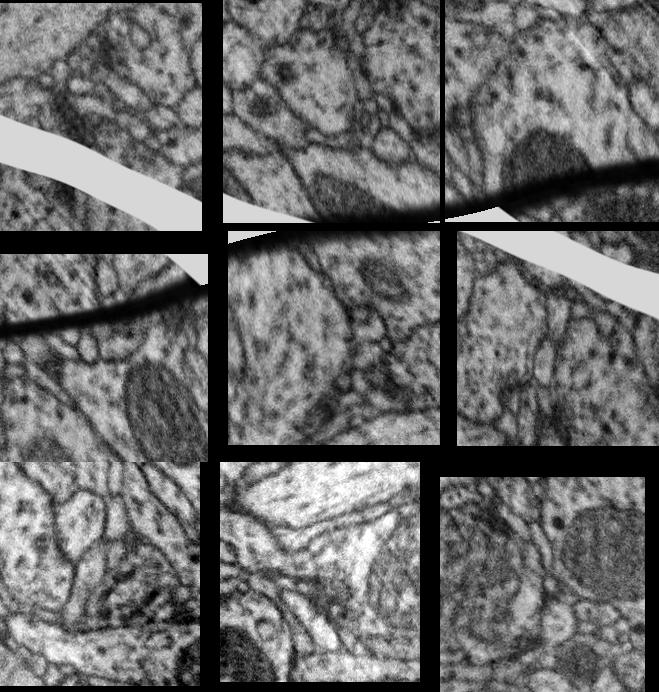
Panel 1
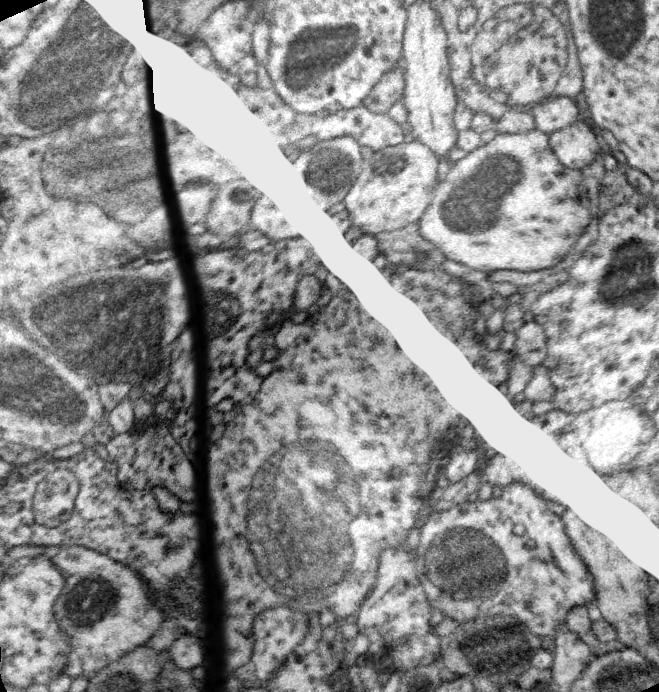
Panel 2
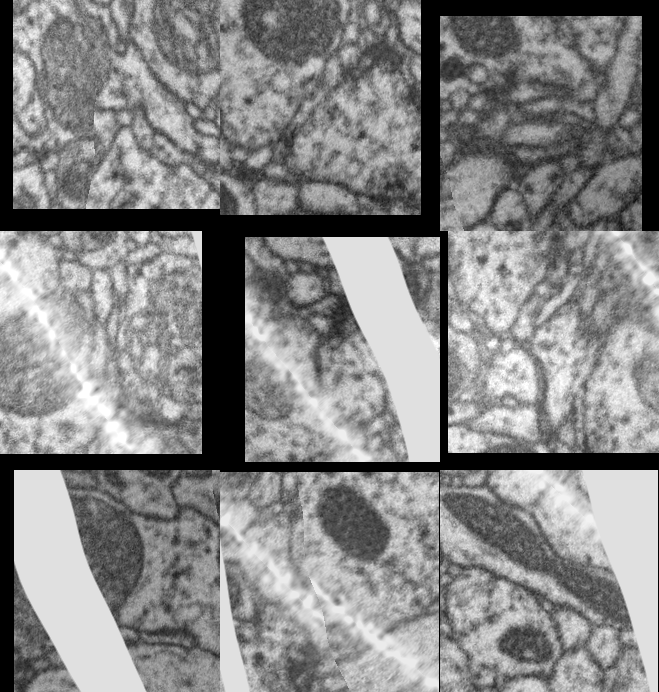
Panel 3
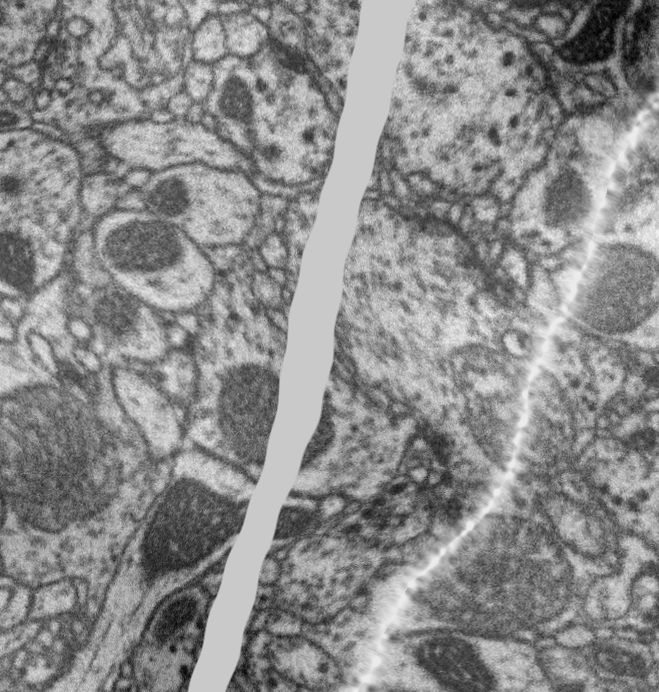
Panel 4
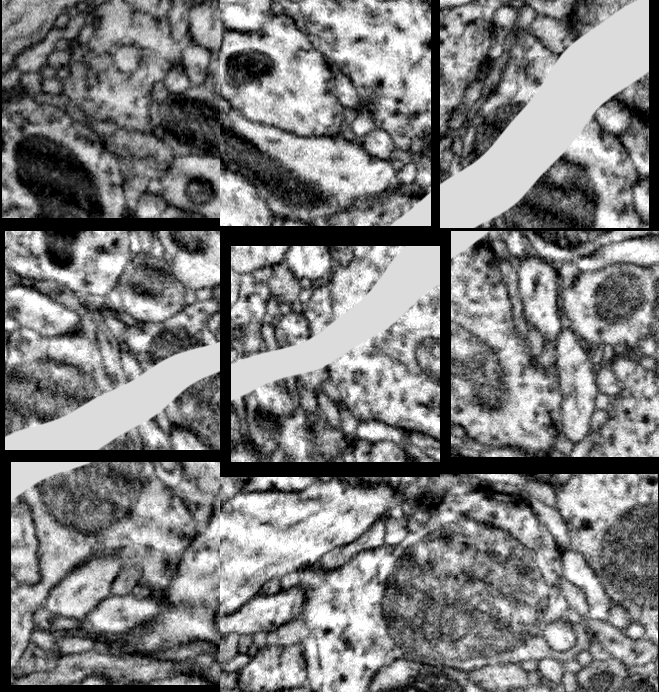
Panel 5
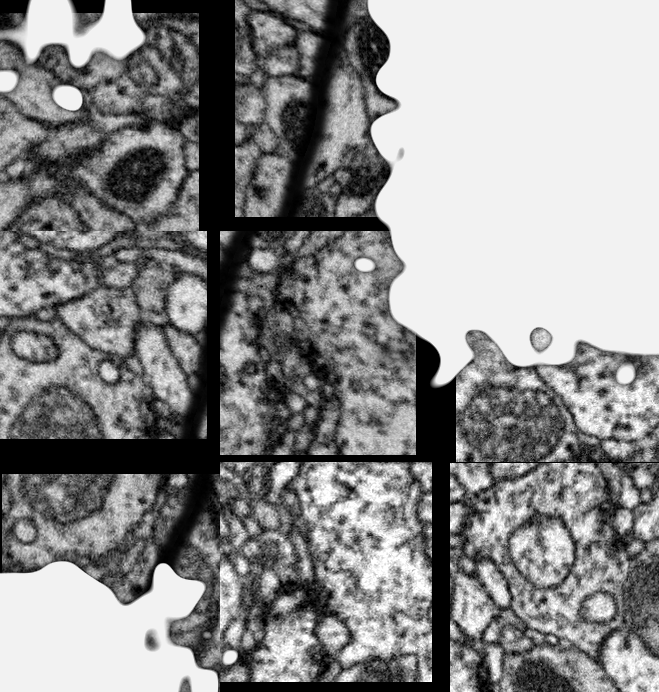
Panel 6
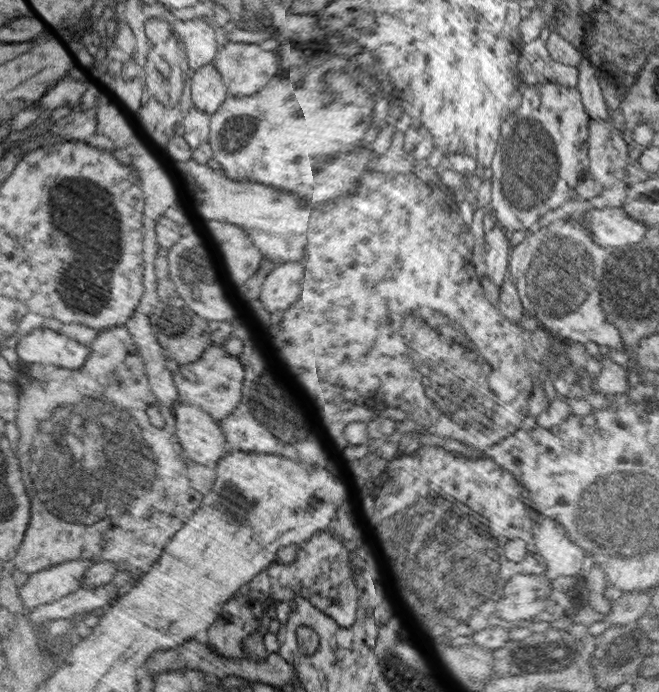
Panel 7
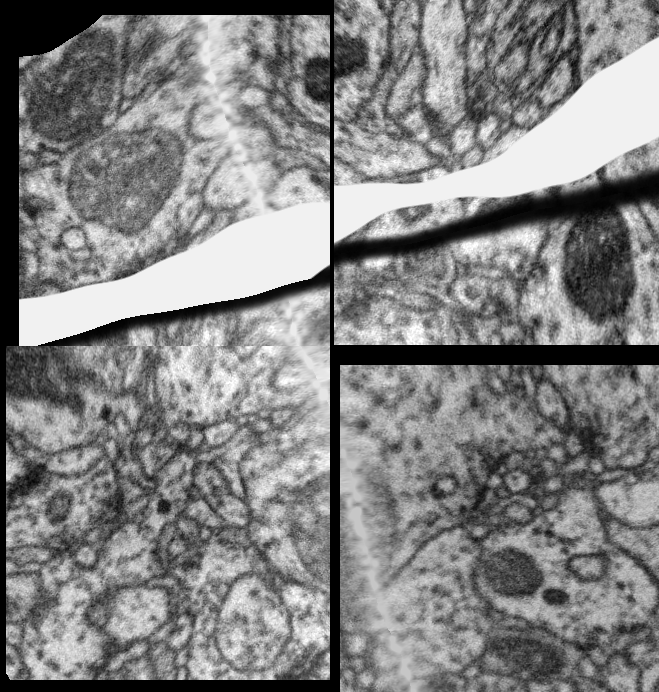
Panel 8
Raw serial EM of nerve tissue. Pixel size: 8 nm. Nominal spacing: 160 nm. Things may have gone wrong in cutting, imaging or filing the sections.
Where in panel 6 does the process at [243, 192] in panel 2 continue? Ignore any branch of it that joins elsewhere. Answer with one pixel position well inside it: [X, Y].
[187, 351]

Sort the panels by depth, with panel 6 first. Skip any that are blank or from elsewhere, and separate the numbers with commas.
6, 8, 2, 4, 7, 5, 3, 1

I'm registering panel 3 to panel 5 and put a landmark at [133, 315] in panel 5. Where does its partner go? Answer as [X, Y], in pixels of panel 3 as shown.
[106, 109]

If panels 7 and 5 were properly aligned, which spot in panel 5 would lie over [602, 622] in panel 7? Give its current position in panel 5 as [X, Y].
[631, 661]

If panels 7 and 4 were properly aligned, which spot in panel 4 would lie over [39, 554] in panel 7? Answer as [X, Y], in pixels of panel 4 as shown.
[19, 562]

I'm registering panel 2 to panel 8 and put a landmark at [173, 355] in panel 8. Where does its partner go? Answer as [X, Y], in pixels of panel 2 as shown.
[179, 352]

